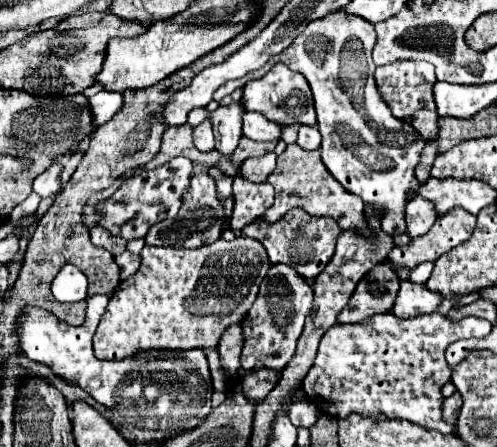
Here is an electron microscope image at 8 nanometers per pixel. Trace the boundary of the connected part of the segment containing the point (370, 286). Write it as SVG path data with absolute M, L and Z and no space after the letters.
M390 263L374 265L358 283L348 305L340 311L338 323L358 323L376 313L388 313L394 305L400 279Z

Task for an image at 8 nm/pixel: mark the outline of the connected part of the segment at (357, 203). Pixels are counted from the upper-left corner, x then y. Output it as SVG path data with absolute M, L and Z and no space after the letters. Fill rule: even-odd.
M296 143L288 145L282 155L278 155L278 163L274 173L268 177L268 183L276 189L276 201L266 213L260 217L264 223L280 221L290 209L300 207L312 217L332 217L338 221L340 229L358 229L368 235L368 227L364 221L364 201L358 195L350 195L330 173L324 169L320 159L320 149L304 153Z

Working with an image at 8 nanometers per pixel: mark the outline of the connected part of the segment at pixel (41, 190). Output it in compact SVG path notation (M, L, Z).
M54 161L42 175L36 177L34 181L34 191L40 197L50 197L60 191L60 175L64 171L64 165L60 161Z

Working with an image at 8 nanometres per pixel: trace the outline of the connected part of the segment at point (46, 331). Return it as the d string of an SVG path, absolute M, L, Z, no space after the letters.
M92 295L87 296L86 299L88 302L86 319L78 327L64 325L62 321L58 321L56 317L52 317L50 313L42 311L38 307L32 307L32 305L24 307L24 315L20 317L20 325L18 325L20 345L22 345L22 351L28 359L50 367L54 375L58 375L60 379L64 379L72 385L82 387L100 405L104 405L106 409L112 409L110 395L114 395L114 389L116 389L120 377L126 377L126 373L130 373L130 369L126 369L126 361L100 361L100 359L96 359L96 355L92 351L92 337L94 337L94 331L100 323L102 315L106 313L110 297L108 295Z

